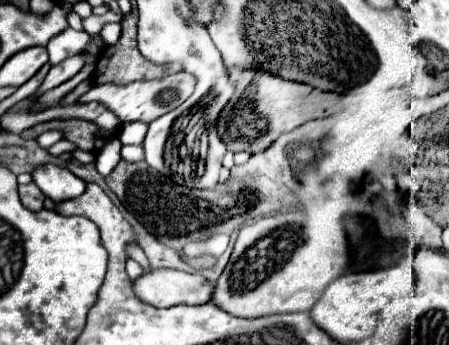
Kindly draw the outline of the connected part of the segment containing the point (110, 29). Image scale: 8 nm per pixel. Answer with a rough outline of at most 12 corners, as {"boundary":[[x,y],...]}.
{"boundary":[[105,24],[101,38],[107,46],[115,44],[121,24]]}

